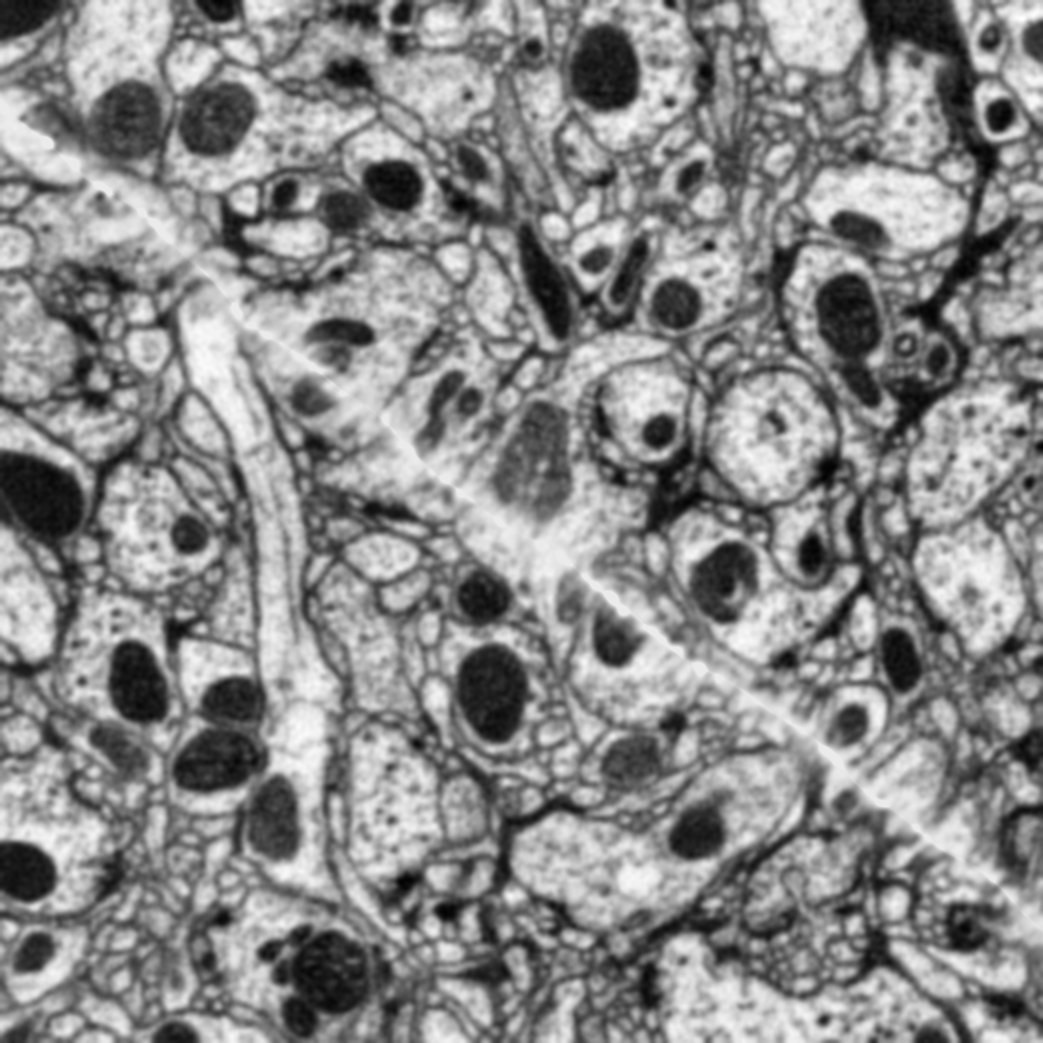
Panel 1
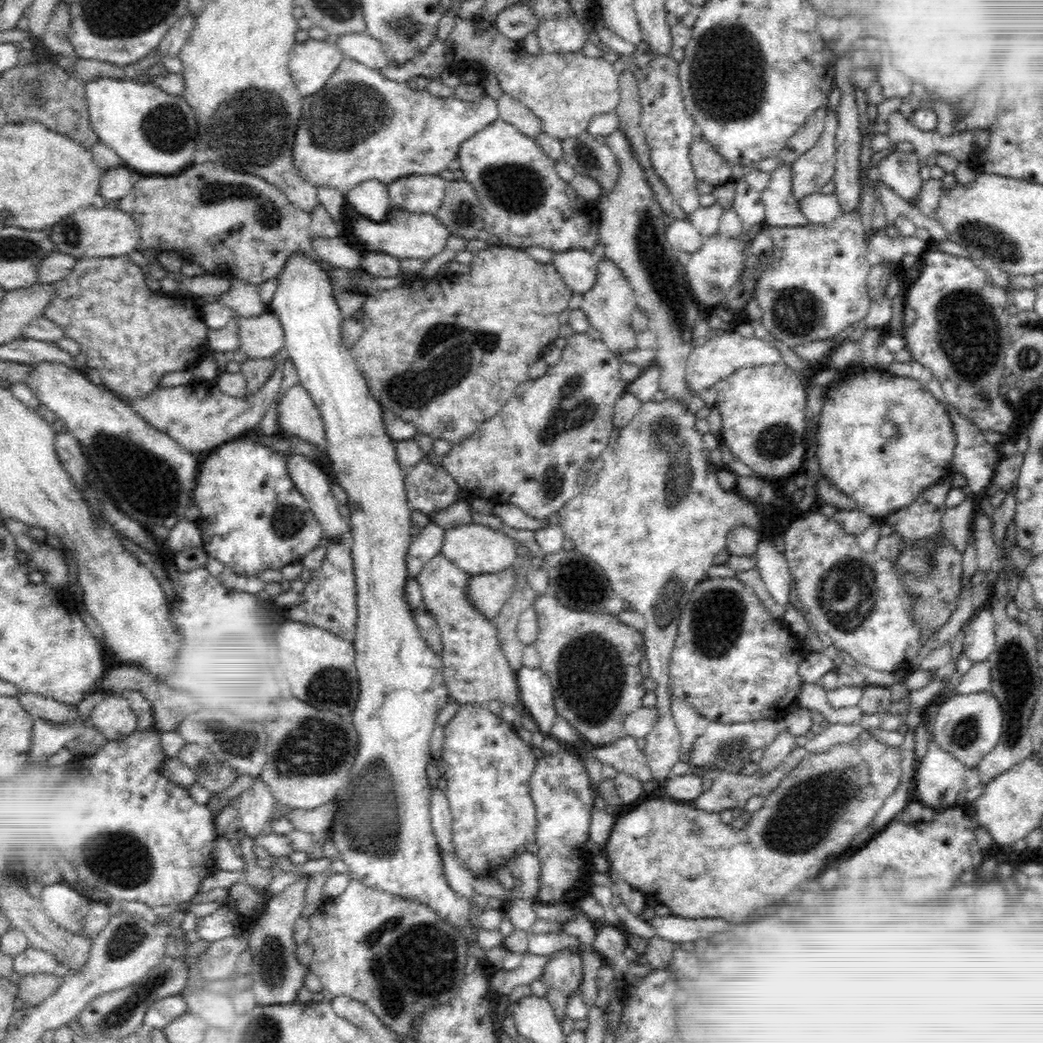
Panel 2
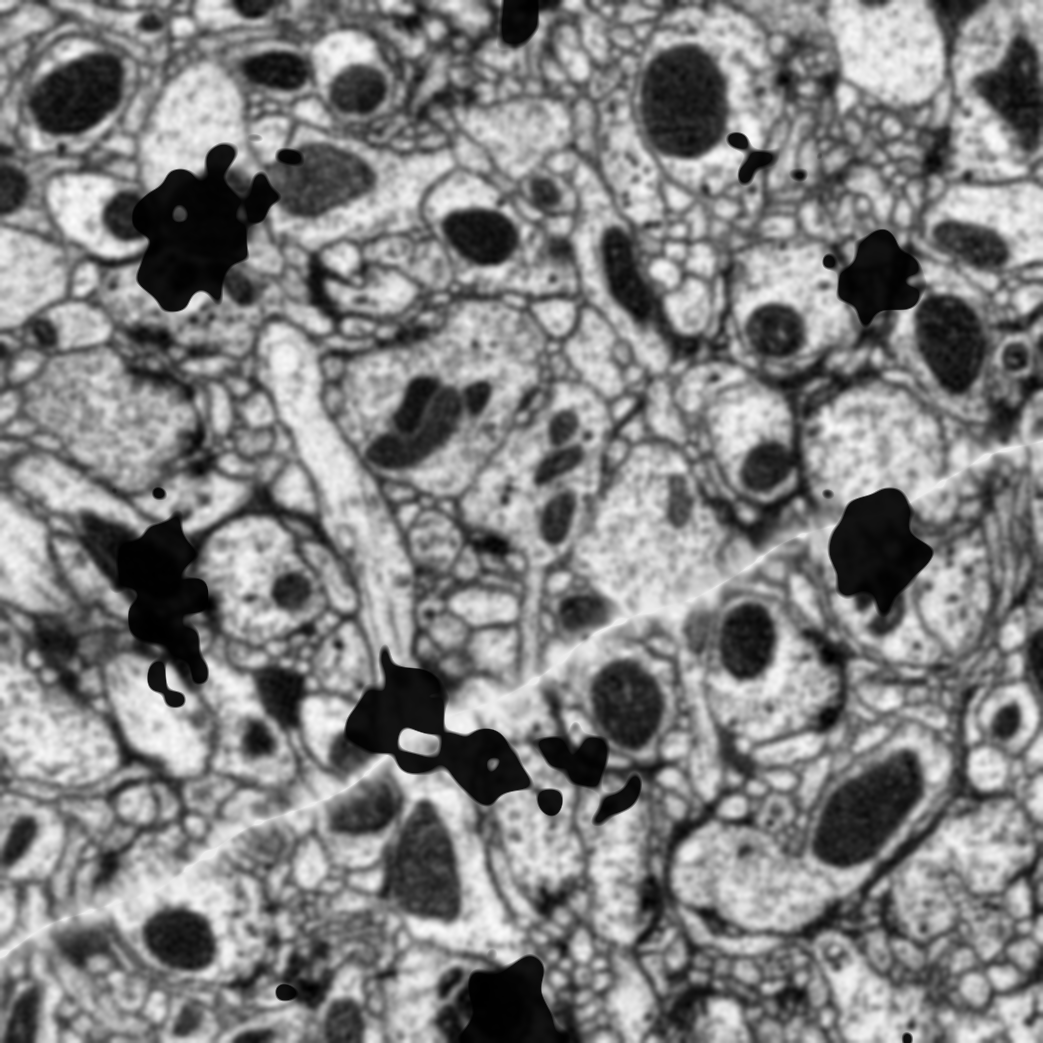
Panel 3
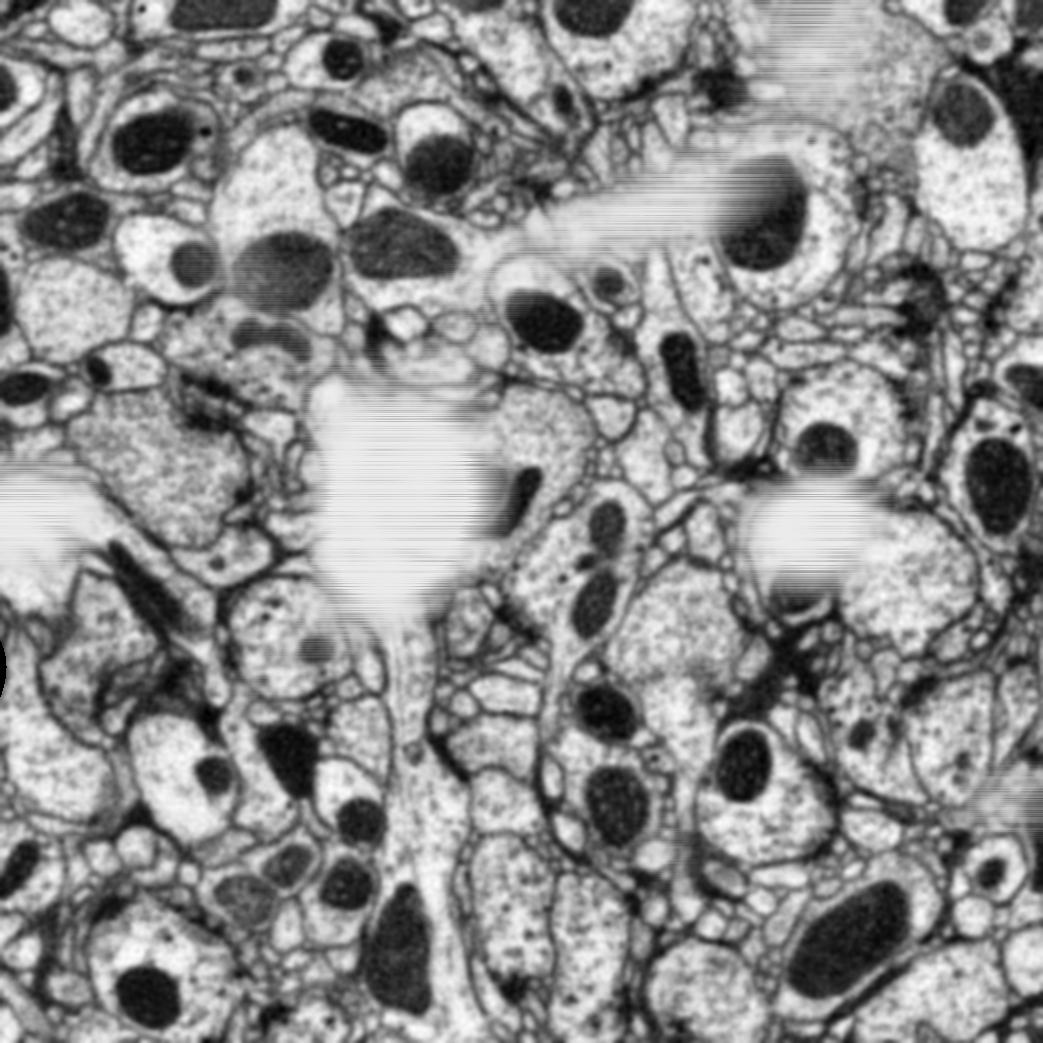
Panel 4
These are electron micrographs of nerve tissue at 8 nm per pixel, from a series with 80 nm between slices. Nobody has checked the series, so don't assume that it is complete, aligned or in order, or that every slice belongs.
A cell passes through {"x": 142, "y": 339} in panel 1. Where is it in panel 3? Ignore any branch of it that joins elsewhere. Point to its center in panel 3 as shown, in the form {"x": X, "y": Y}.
{"x": 258, "y": 413}

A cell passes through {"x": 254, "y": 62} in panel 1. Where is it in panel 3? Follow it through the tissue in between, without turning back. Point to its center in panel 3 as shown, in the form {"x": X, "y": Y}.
{"x": 312, "y": 110}

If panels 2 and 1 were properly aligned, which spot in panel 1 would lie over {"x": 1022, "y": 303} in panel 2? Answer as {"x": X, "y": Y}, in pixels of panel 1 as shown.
{"x": 900, "y": 292}

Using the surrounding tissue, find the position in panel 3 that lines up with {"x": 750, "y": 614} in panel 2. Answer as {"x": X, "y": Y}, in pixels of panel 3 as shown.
{"x": 781, "y": 629}

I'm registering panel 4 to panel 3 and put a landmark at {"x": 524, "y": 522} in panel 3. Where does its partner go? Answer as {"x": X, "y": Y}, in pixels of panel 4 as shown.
{"x": 556, "y": 614}

